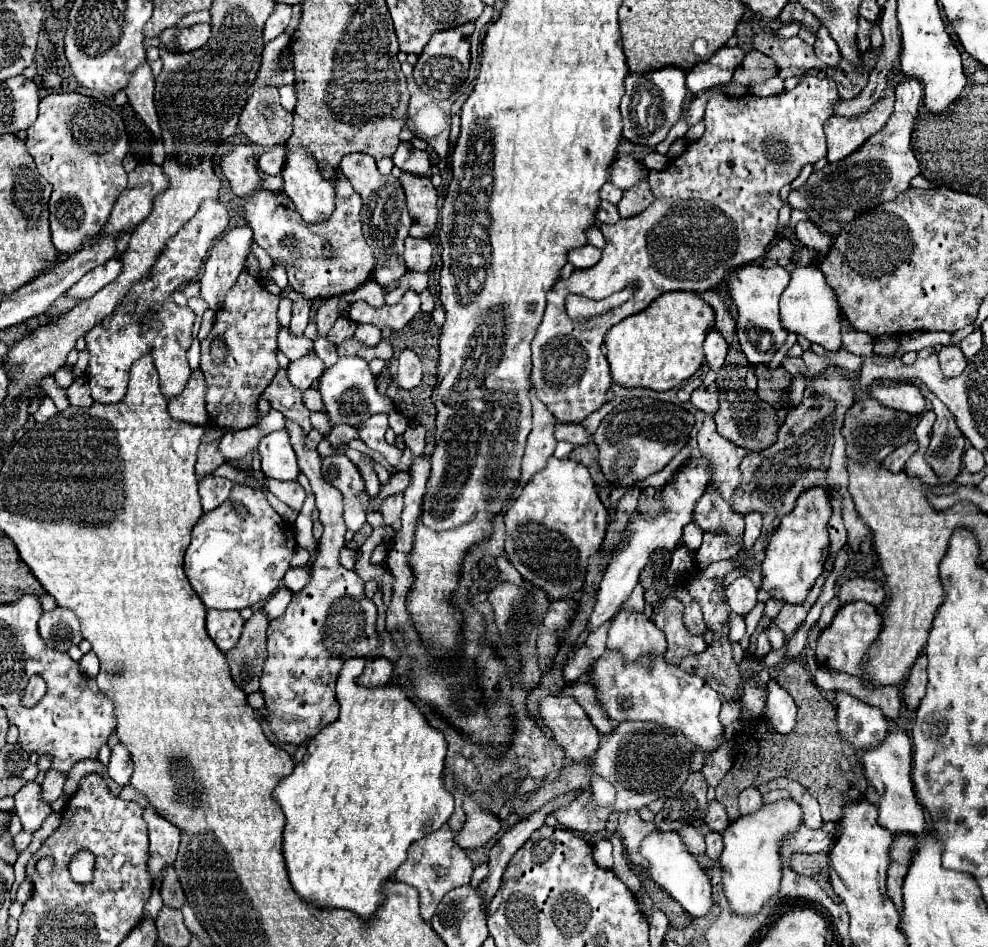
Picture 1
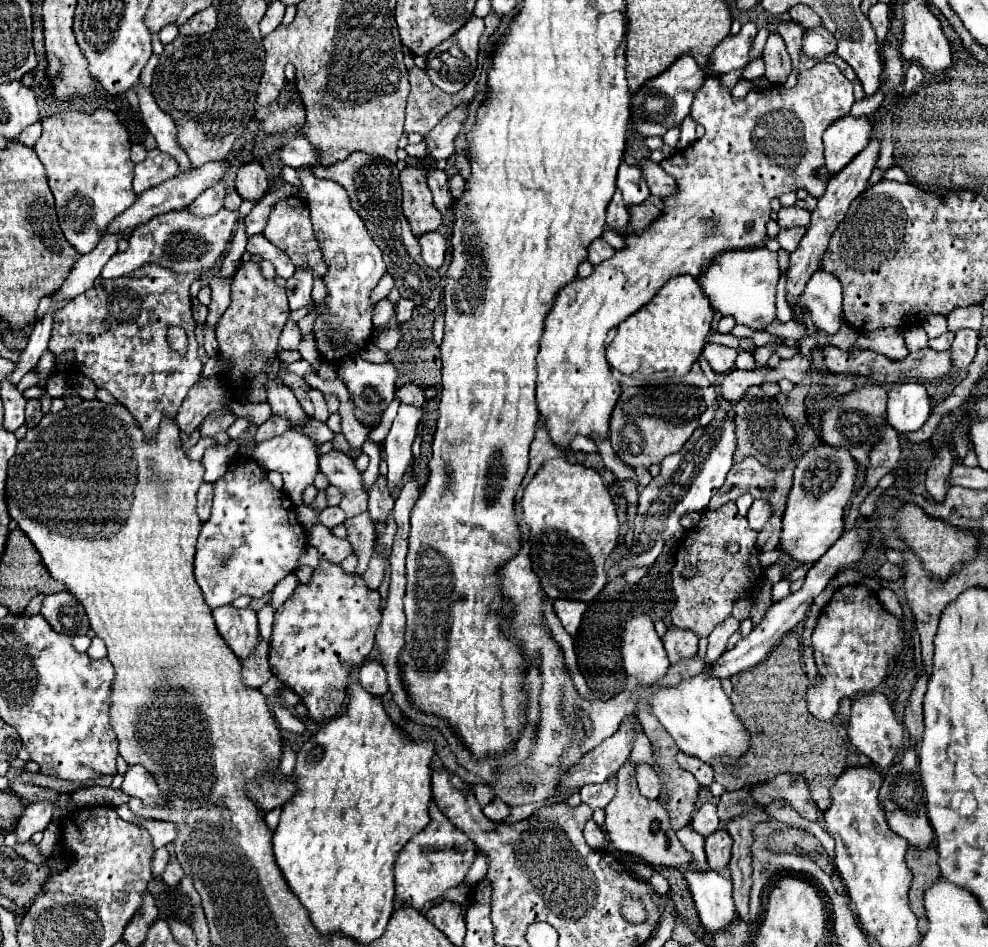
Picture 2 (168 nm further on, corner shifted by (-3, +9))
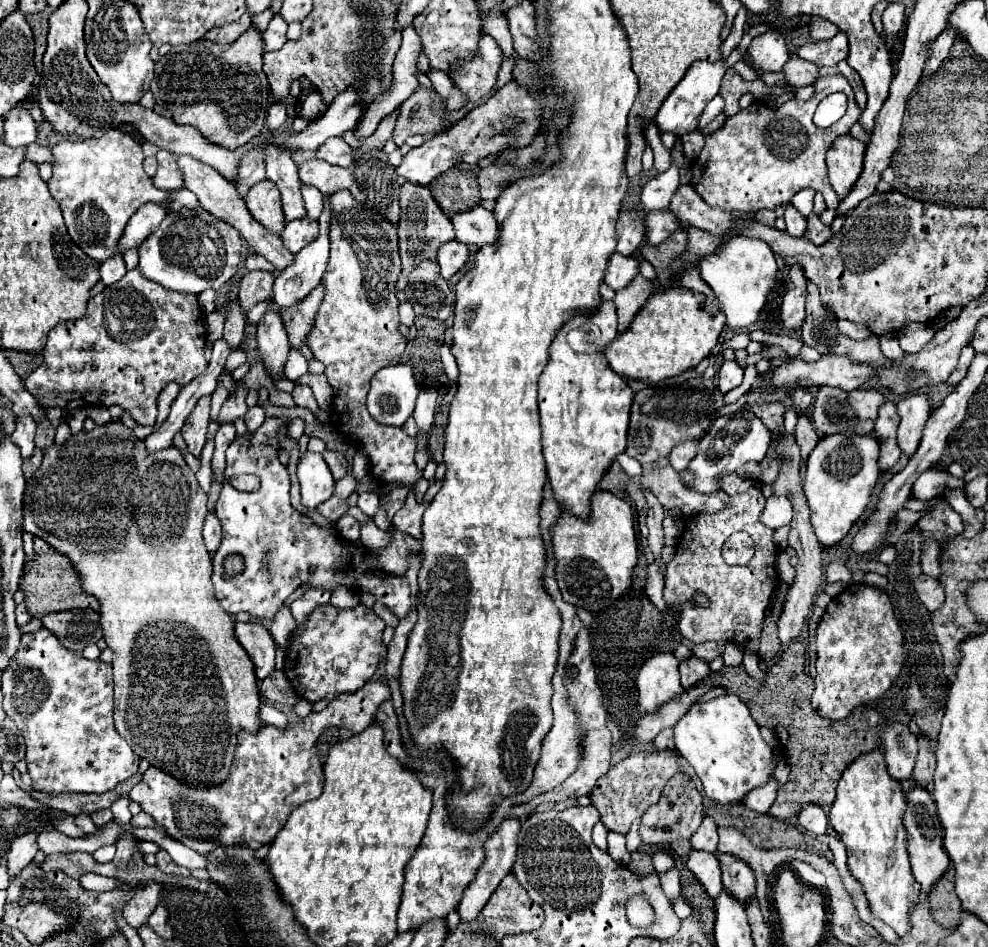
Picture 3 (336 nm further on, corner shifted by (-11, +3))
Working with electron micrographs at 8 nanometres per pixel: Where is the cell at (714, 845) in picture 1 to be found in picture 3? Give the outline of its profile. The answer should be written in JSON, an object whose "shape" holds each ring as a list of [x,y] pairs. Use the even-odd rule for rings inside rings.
{"shape":[[[718,855],[720,867],[722,867],[722,881],[724,889],[732,893],[742,905],[748,901],[748,897],[756,897],[756,881],[752,869],[740,861],[734,855]]]}

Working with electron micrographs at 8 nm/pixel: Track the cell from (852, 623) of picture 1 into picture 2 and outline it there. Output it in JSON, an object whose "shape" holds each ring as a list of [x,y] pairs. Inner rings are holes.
{"shape":[[[856,583],[840,587],[832,601],[824,607],[812,633],[814,659],[822,683],[808,689],[808,711],[816,719],[828,721],[836,715],[838,701],[842,697],[852,697],[876,689],[886,677],[888,661],[904,647],[902,637],[904,635],[898,629],[896,617],[884,611],[874,591]]]}

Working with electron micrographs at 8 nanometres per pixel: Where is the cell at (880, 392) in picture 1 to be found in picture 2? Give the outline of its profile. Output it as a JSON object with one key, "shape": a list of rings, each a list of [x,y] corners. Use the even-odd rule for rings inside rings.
{"shape":[[[894,383],[888,391],[888,423],[898,433],[918,431],[930,411],[930,397],[922,383]]]}

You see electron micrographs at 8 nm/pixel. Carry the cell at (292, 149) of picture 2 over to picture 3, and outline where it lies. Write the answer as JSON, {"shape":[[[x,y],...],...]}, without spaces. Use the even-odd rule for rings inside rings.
{"shape":[[[330,137],[324,145],[320,145],[320,149],[316,151],[316,157],[324,159],[332,165],[340,165],[340,167],[354,163],[352,147],[342,137]]]}

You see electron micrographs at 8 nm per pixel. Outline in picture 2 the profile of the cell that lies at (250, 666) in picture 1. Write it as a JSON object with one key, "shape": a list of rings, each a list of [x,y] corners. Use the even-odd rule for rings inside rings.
{"shape":[[[260,639],[256,645],[256,651],[248,659],[242,659],[240,665],[242,665],[244,683],[248,687],[260,689],[272,677],[272,671],[268,667],[268,643]]]}

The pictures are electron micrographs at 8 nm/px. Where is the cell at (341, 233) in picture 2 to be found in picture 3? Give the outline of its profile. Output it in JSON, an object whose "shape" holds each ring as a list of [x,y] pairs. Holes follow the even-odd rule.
{"shape":[[[338,191],[330,199],[330,261],[322,281],[324,301],[308,337],[308,345],[314,357],[324,363],[324,375],[334,391],[330,423],[366,451],[370,477],[378,483],[414,489],[420,479],[414,463],[416,439],[408,437],[400,427],[380,425],[366,409],[370,379],[382,367],[400,363],[406,347],[406,339],[398,331],[396,281],[402,273],[402,263],[396,227],[386,217],[368,211],[348,191]]]}

